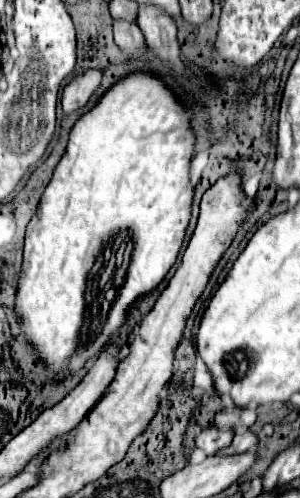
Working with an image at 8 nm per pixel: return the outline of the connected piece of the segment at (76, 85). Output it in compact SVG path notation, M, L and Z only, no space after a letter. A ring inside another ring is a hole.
M86 69L86 71L74 75L74 79L62 91L64 113L72 113L72 111L84 107L90 101L90 97L94 95L96 87L100 85L100 79L102 79L100 69Z

